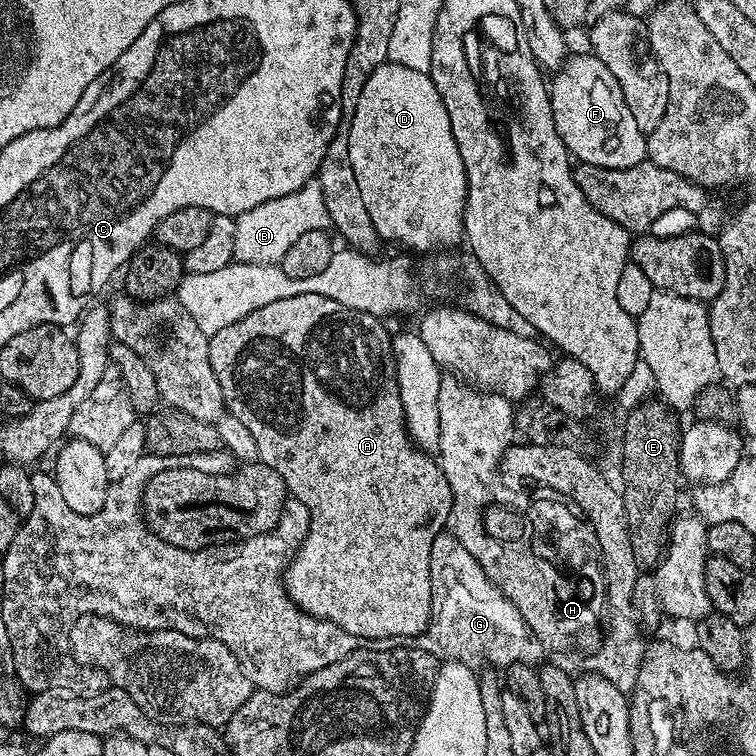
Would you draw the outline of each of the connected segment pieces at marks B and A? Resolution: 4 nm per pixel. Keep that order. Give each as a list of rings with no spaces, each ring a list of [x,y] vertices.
[[[313,178],[306,186],[294,190],[294,194],[284,194],[282,198],[274,198],[270,202],[262,202],[262,206],[254,206],[254,210],[246,210],[235,217],[234,254],[242,264],[275,264],[306,234],[306,230],[325,230],[332,219],[326,210],[326,198],[322,198],[322,186],[319,179]]]
[[[294,294],[281,296],[278,302],[261,306],[259,310],[246,314],[246,318],[230,322],[230,326],[222,326],[222,330],[218,330],[218,334],[211,336],[208,342],[210,366],[214,366],[225,409],[231,416],[238,418],[246,430],[250,430],[254,444],[258,446],[259,463],[270,466],[270,470],[278,470],[278,474],[282,474],[282,482],[288,488],[289,497],[309,510],[308,533],[287,561],[282,573],[289,598],[300,611],[319,620],[334,622],[334,626],[346,630],[346,634],[368,637],[404,635],[405,632],[417,632],[423,628],[428,614],[428,544],[433,543],[436,536],[445,531],[452,502],[450,482],[446,482],[446,474],[442,474],[439,463],[429,453],[420,451],[408,435],[402,396],[398,394],[390,332],[384,329],[384,324],[385,321],[379,316],[356,312],[353,308],[342,306],[342,302],[326,298],[322,294]]]

